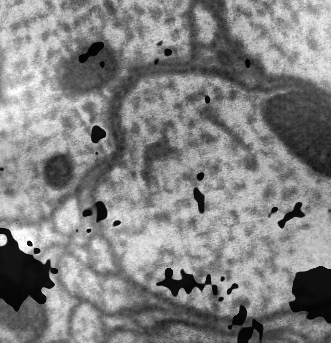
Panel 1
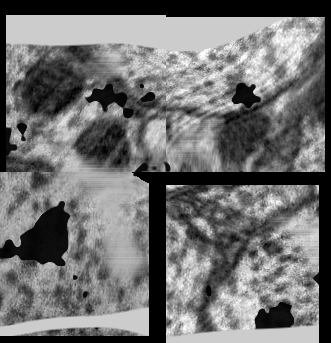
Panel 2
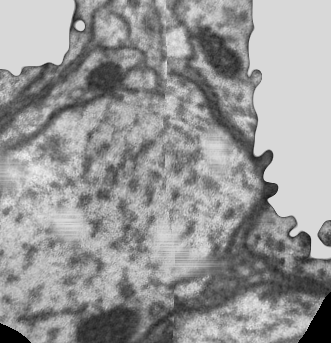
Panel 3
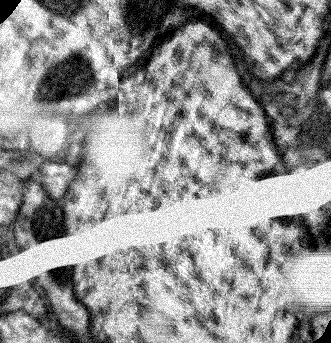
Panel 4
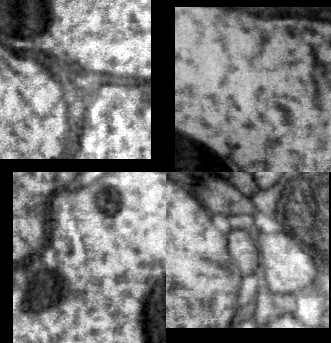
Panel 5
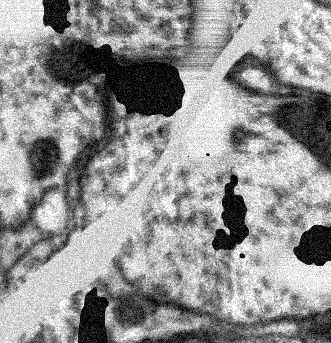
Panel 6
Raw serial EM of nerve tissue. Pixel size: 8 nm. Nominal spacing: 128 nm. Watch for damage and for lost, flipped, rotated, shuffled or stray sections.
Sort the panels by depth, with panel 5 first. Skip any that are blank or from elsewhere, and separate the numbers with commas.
5, 1, 6, 3, 4, 2

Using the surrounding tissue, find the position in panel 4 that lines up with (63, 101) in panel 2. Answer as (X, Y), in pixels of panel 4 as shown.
(125, 21)

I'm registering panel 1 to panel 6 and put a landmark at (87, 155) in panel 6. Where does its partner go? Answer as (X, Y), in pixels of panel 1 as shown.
(95, 169)

